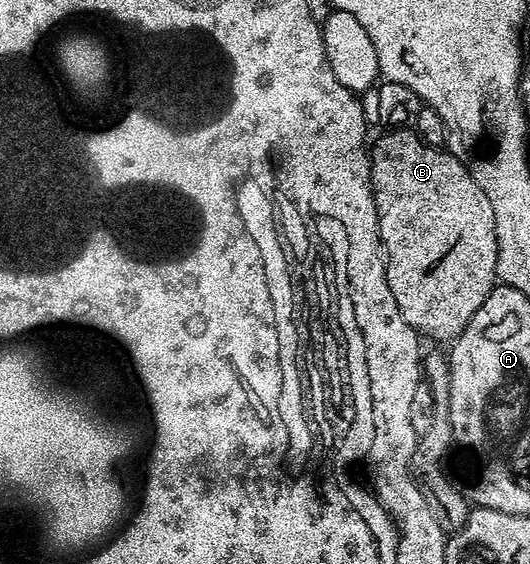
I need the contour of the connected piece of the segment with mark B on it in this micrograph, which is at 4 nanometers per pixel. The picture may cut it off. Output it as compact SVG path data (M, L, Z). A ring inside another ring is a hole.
M387 130L384 136L372 143L369 148L369 163L371 165L371 191L375 194L375 209L379 219L379 242L387 265L387 281L389 290L393 290L393 298L397 302L399 316L405 319L408 329L435 340L452 341L463 332L465 326L481 310L481 302L489 298L489 294L497 287L495 267L497 266L498 248L497 234L494 233L493 207L489 198L474 182L467 166L455 156L451 150L442 147L431 147L418 134L411 130Z

